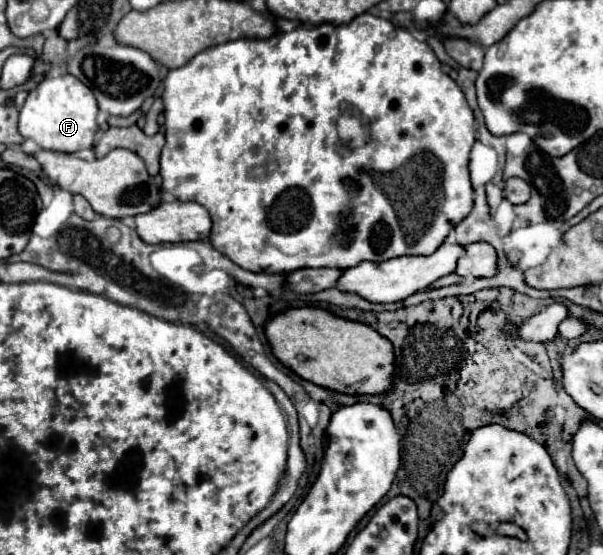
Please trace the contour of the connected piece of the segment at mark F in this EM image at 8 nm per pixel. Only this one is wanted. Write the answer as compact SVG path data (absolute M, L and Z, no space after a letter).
M70 73L58 77L44 77L28 93L20 109L18 131L24 139L32 139L42 149L74 153L92 147L94 135L98 131L96 115L98 115L98 103L88 85L82 85L82 81L78 81Z

